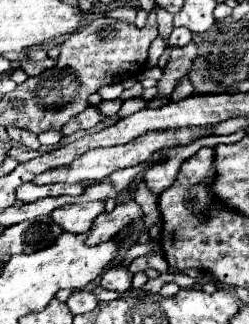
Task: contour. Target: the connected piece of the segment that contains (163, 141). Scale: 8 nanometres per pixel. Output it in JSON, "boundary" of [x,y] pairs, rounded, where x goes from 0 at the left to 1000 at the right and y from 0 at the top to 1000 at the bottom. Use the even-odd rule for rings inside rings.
{"boundary":[[[743,392],[743,398],[663,398],[663,404],[606,404],[606,410],[582,410],[502,448],[470,448],[470,454],[414,454],[414,460],[365,460],[349,472],[333,472],[317,491],[301,491],[285,509],[261,509],[261,515],[229,515],[229,522],[205,522],[205,528],[181,528],[165,534],[141,565],[237,565],[237,559],[261,559],[261,565],[309,565],[309,559],[333,559],[333,552],[422,552],[438,546],[454,528],[478,528],[478,522],[502,522],[502,515],[534,515],[534,509],[558,509],[574,497],[590,497],[622,466],[647,466],[647,460],[671,460],[671,454],[711,454],[711,448],[759,448],[767,435],[783,429],[807,429],[807,423],[831,423],[847,417],[847,392],[823,392],[823,398],[775,398],[775,392]]]}

